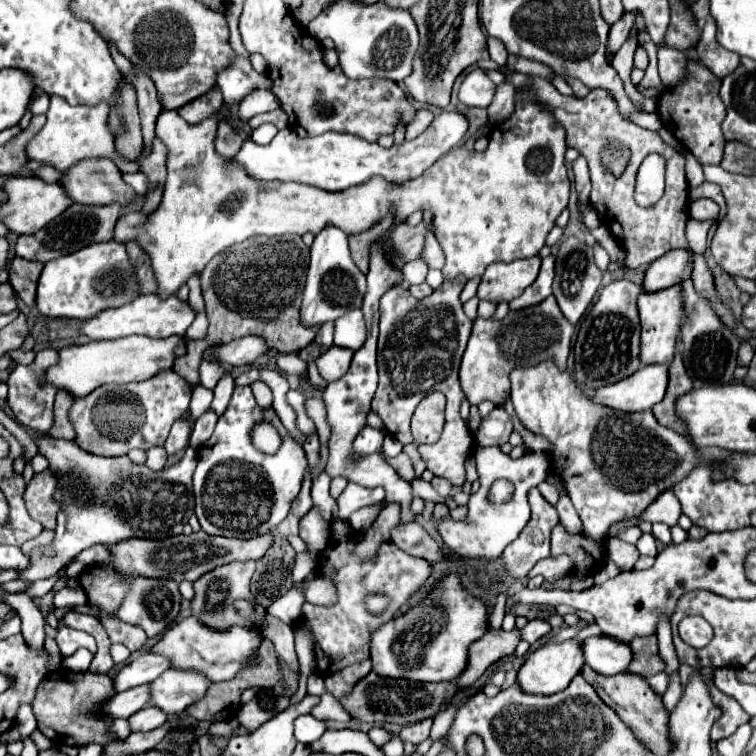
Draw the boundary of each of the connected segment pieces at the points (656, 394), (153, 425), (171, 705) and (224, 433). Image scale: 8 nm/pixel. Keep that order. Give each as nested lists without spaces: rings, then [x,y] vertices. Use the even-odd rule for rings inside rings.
[[[644,365],[638,373],[626,377],[626,381],[618,381],[614,385],[606,385],[596,391],[592,397],[600,405],[610,409],[634,413],[652,409],[652,405],[660,403],[666,395],[668,387],[668,365]]]
[[[162,371],[158,377],[128,385],[102,385],[74,401],[70,419],[76,429],[76,443],[96,455],[128,455],[132,449],[162,447],[170,425],[180,419],[190,405],[192,387],[176,371]]]
[[[170,667],[166,673],[150,683],[152,703],[168,715],[182,713],[188,705],[204,697],[210,683],[212,681],[200,671]]]
[[[234,387],[224,415],[220,415],[212,437],[196,449],[198,467],[194,471],[196,517],[210,535],[250,539],[274,529],[290,513],[292,501],[302,489],[308,457],[302,443],[292,439],[272,407],[260,409],[250,387]],[[262,419],[274,423],[282,435],[282,447],[274,455],[258,451],[250,443],[250,427]]]

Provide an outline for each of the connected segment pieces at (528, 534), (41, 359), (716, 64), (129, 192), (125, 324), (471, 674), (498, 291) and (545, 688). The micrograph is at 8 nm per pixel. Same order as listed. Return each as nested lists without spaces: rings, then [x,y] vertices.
[[[537,487],[528,492],[528,501],[532,507],[530,525],[502,553],[504,571],[512,577],[526,577],[540,559],[550,557],[550,531],[558,521],[556,509],[540,495]]]
[[[46,349],[46,351],[40,351],[34,359],[32,365],[18,365],[10,377],[8,377],[8,407],[12,409],[12,415],[18,423],[22,423],[24,427],[30,427],[30,429],[36,429],[40,433],[48,433],[54,425],[54,413],[52,413],[52,405],[54,405],[54,395],[56,395],[56,387],[50,385],[50,383],[44,383],[42,381],[42,375],[58,363],[58,351],[54,349]]]
[[[710,15],[706,17],[702,37],[700,37],[698,45],[696,45],[696,51],[698,51],[700,63],[706,65],[720,79],[730,75],[740,63],[740,57],[736,53],[732,53],[728,49],[722,49],[716,43],[716,25],[714,25],[714,19]]]
[[[106,157],[78,161],[74,167],[70,167],[64,173],[60,183],[66,187],[68,197],[72,197],[74,203],[82,203],[82,205],[100,205],[100,207],[106,207],[106,205],[112,205],[112,203],[120,203],[120,207],[126,207],[126,205],[142,199],[142,197],[136,195],[136,191],[130,185],[124,183],[122,173],[114,165],[114,161],[106,159]]]
[[[142,295],[134,299],[130,305],[122,305],[122,309],[110,309],[106,313],[98,313],[98,317],[88,319],[80,333],[88,335],[90,339],[120,339],[130,335],[148,335],[148,337],[170,337],[170,335],[184,335],[184,331],[196,319],[196,311],[190,303],[182,303],[176,295],[168,299],[160,299],[158,295]]]
[[[488,629],[484,637],[480,637],[468,647],[468,663],[466,669],[460,673],[460,677],[454,681],[456,689],[462,691],[474,685],[492,663],[496,663],[506,655],[512,655],[516,645],[518,645],[518,629],[510,633],[504,629]]]
[[[534,255],[530,259],[518,259],[512,263],[490,265],[478,285],[478,299],[486,299],[492,303],[510,303],[514,297],[520,297],[526,287],[530,287],[540,271],[540,257]]]
[[[568,639],[564,643],[546,643],[528,655],[526,663],[518,671],[518,685],[526,693],[538,695],[558,693],[570,685],[570,681],[580,673],[582,667],[584,667],[582,643],[578,643],[576,639]]]

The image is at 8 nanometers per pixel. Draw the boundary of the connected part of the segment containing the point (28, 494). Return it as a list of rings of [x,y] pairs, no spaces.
[[[50,471],[36,473],[24,489],[24,503],[32,519],[40,521],[46,529],[56,529],[58,503],[52,501],[56,479]]]

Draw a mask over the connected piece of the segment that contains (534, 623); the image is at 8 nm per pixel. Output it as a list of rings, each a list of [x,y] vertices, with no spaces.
[[[532,619],[532,621],[528,621],[528,625],[524,629],[520,629],[520,639],[528,641],[532,645],[546,633],[550,633],[550,625],[544,623],[542,619]]]

